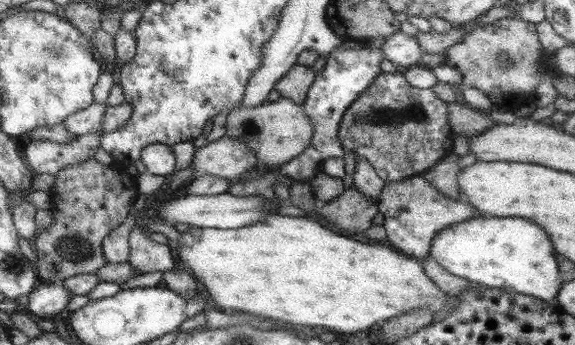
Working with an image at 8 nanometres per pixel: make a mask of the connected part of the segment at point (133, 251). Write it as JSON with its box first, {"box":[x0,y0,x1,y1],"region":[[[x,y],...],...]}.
{"box":[128,220,173,275],"region":[[[139,220],[131,228],[128,237],[128,261],[129,266],[136,271],[136,275],[149,272],[165,273],[173,267],[171,251],[163,244],[153,242],[145,236],[146,230]]]}

